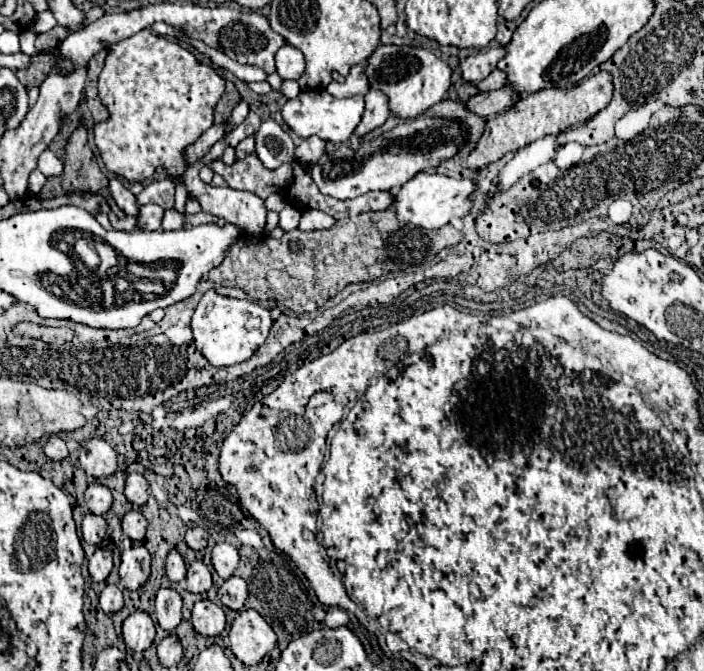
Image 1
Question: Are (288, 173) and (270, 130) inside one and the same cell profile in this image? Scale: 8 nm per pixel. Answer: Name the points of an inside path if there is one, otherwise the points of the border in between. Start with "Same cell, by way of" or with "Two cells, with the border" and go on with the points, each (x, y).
Two cells, with the border (254, 153), (257, 153), (259, 160), (263, 162), (265, 168), (270, 168), (271, 170), (279, 168), (283, 164), (291, 163), (296, 159)

